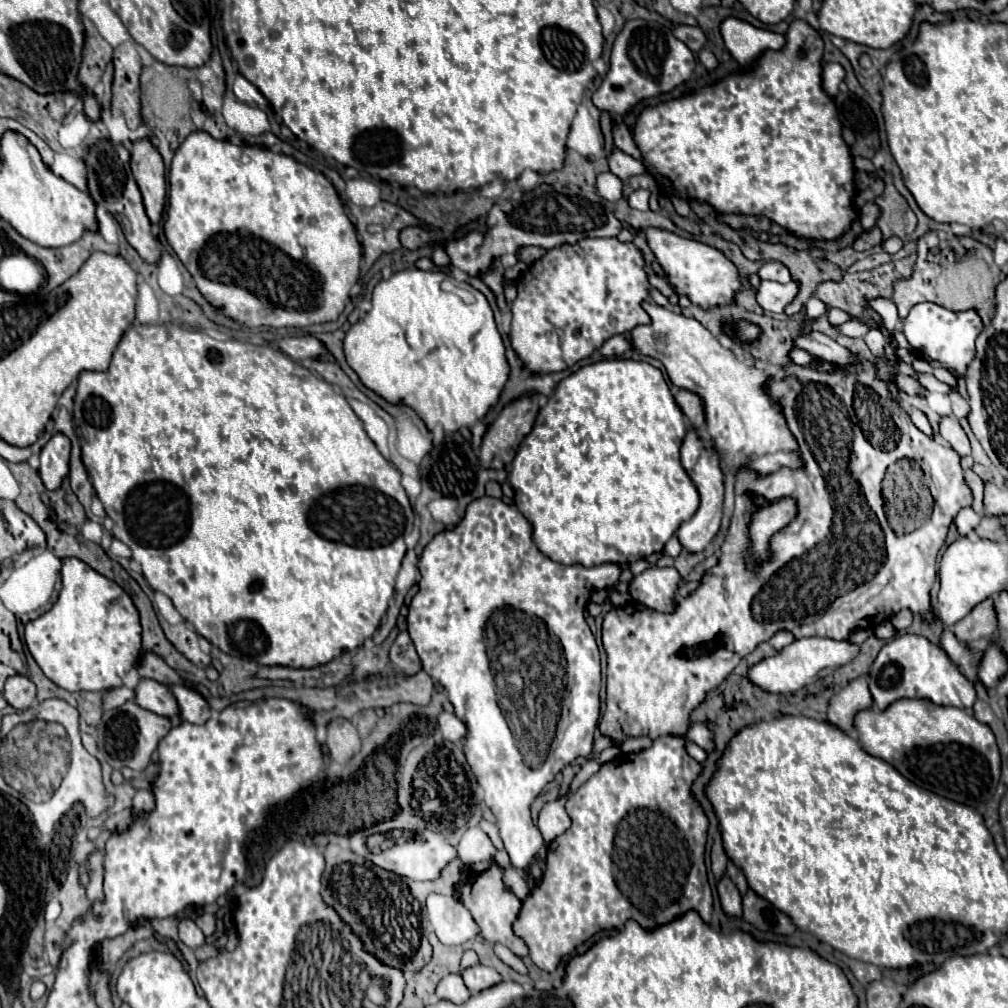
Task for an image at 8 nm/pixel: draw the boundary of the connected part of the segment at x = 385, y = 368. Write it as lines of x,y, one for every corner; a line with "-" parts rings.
415,267
397,271
389,279
379,281
373,289
371,303
371,311
345,335
347,363
361,377
365,387
391,403
403,401
413,407
429,429
441,423
447,431
453,431
471,427
477,419
483,419
487,409
497,403
509,377
505,347
485,295
467,283
453,281
441,271
421,271

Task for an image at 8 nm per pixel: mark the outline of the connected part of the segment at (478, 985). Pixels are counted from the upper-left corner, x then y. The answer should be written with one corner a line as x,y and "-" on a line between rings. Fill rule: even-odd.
473,965
473,967
469,967
469,969
465,969
465,973
461,973
461,977
463,977
467,989
473,995
477,995
483,989
489,989
489,987
493,987
493,985
497,985
497,983
503,981
503,977
495,969
485,967
485,965

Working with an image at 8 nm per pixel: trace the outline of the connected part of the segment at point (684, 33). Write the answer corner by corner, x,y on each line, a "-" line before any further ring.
675,25
673,27
673,35
683,41
693,53
697,53
703,45
705,45
705,35
699,27
691,27
691,25

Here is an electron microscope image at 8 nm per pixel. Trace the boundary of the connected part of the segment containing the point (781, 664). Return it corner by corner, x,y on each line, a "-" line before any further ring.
805,637
805,639
795,639
791,645
783,647
777,651
773,657
765,657
759,663
751,665
747,671
747,679
773,695
781,693
793,693
799,691
811,683
815,683
819,677
831,675
837,667
849,663
859,651
859,645
847,643
847,641
833,641
833,639
823,639
823,637

